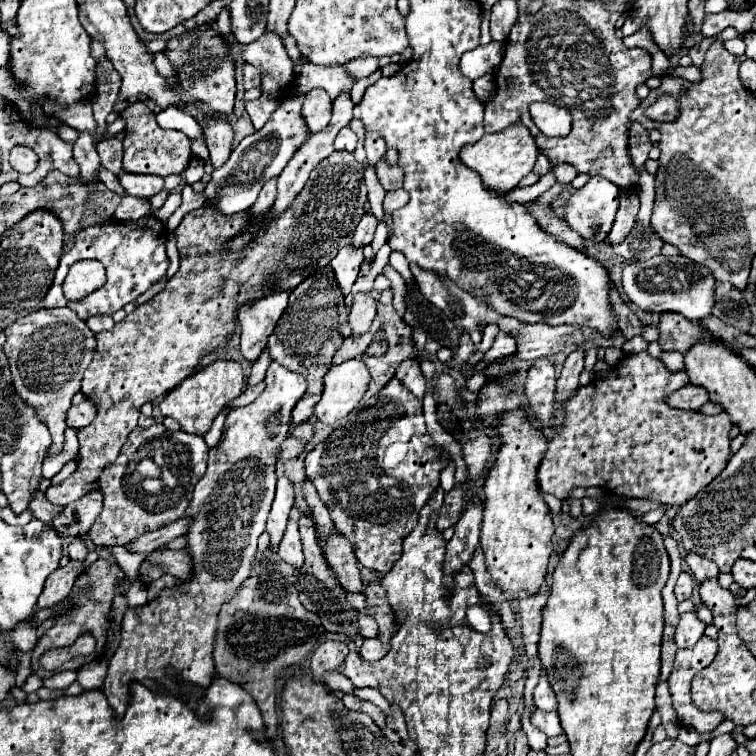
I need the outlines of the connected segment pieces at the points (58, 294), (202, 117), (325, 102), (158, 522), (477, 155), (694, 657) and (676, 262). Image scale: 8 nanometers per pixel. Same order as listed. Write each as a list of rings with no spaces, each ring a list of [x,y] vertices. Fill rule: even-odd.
[[[152,216],[142,218],[138,222],[108,220],[108,222],[102,222],[102,224],[82,228],[76,234],[72,250],[62,256],[60,266],[58,266],[56,276],[54,276],[54,282],[52,282],[50,290],[46,292],[46,296],[42,298],[42,304],[46,308],[68,306],[70,310],[74,310],[78,314],[80,320],[88,320],[90,316],[96,316],[96,314],[112,316],[116,310],[120,310],[128,302],[134,302],[140,294],[144,294],[158,280],[164,278],[166,268],[170,264],[170,260],[166,256],[166,232],[168,232],[166,226],[158,220],[154,220]],[[84,258],[96,258],[104,264],[106,284],[102,288],[94,290],[92,294],[88,294],[88,296],[84,296],[76,302],[70,302],[62,294],[62,282],[66,278],[66,268],[64,266],[72,266],[76,260],[84,260]]]
[[[188,110],[190,116],[194,116],[198,120],[198,124],[204,128],[204,136],[206,136],[206,146],[210,150],[210,162],[214,164],[214,168],[218,168],[220,164],[224,164],[224,160],[228,160],[228,152],[232,152],[232,128],[228,122],[218,120],[210,114],[204,114],[200,110]]]
[[[314,88],[306,94],[304,106],[302,106],[302,116],[304,116],[310,132],[324,130],[324,126],[330,122],[330,112],[332,112],[332,102],[324,90]]]
[[[154,424],[150,428],[134,428],[122,446],[120,456],[116,458],[114,464],[106,466],[100,474],[100,490],[104,494],[104,508],[96,522],[92,524],[88,538],[94,544],[120,544],[124,546],[126,542],[134,540],[136,536],[158,530],[166,524],[176,522],[182,518],[184,508],[188,506],[192,498],[192,488],[196,482],[204,476],[206,472],[206,460],[208,460],[208,446],[198,434],[188,434],[188,432],[172,432],[164,424]],[[142,458],[152,458],[162,466],[162,494],[158,496],[148,496],[148,494],[138,494],[136,498],[128,496],[128,468],[132,464],[138,464]]]
[[[518,122],[518,124],[510,124],[508,128],[504,128],[500,132],[484,134],[478,142],[464,146],[460,152],[460,160],[482,176],[486,188],[510,192],[512,188],[516,188],[518,180],[524,178],[532,170],[538,154],[540,154],[540,148],[536,146],[534,136],[530,134],[530,130],[524,124]]]
[[[702,636],[692,648],[684,648],[676,652],[674,668],[668,678],[672,706],[678,714],[678,722],[682,726],[696,728],[700,734],[712,732],[724,720],[720,712],[700,712],[696,706],[692,706],[690,692],[688,692],[692,676],[702,668],[706,668],[706,664],[710,664],[714,656],[716,656],[716,640]]]
[[[656,256],[650,260],[632,262],[622,272],[622,286],[630,302],[646,312],[678,312],[692,322],[712,316],[716,304],[716,278],[712,272],[686,256]]]

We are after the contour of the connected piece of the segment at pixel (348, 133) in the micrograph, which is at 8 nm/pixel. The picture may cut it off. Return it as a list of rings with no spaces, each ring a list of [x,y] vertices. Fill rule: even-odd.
[[[348,126],[342,128],[334,140],[334,150],[346,150],[346,152],[354,152],[356,148],[356,132],[352,132]]]

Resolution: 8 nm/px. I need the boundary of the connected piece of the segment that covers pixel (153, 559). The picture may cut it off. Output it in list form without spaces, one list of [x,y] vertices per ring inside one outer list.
[[[154,550],[144,562],[158,564],[164,574],[172,574],[176,578],[184,578],[192,570],[192,564],[188,564],[188,552],[184,550]]]

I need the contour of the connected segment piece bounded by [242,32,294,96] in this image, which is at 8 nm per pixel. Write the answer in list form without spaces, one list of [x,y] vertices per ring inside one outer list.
[[[268,32],[262,34],[260,40],[244,48],[242,58],[260,70],[262,90],[266,90],[270,96],[280,94],[280,88],[286,88],[294,80],[292,60],[288,58],[278,36],[272,36]]]

